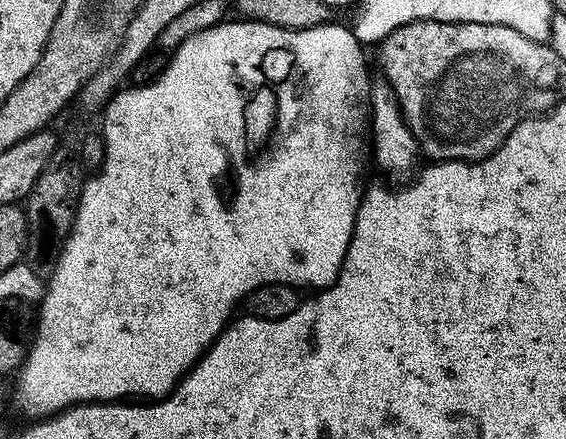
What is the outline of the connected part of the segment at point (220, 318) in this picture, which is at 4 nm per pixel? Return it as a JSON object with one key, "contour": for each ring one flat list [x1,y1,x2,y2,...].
{"contour":[[223,20,223,21,221,21,221,22,219,22,219,24,218,24,218,25,216,25,216,26,212,26,212,27,208,27,208,28,206,28,206,30,204,30,204,31,198,31,198,32,196,32,196,33,195,33,195,34,194,34,194,35,192,35,192,36,191,36,191,37,190,37,190,38,188,38,188,39,185,39,185,40,183,40,183,42,182,42,182,43,180,43,180,45,179,45,179,46,178,46,178,48,177,48,177,49,176,49,176,50,174,50,174,51,173,51,173,53,171,53,171,54,170,54,170,55,169,55,169,58,168,58,168,61,167,61,167,62,166,62,166,63,165,63,165,66,164,66,164,67,163,67,163,69,162,69,162,71,161,71,161,73,160,73,160,74,159,74,159,75,158,75,158,77,157,77,157,78,155,78,155,79,154,79,154,80,153,80,153,81,151,81,151,82,149,82,149,83,147,83,147,84,146,84,146,85,135,85,135,86,134,86,134,87,133,87,133,88,129,88,129,89,130,89,130,90,126,90,126,89,127,89,127,88,122,88,122,89,119,89,119,90,118,90,118,91,117,91,117,93,115,93,115,95,114,95,114,97,113,97,113,98,111,98,111,99,110,99,110,101,109,101,109,102,107,102,107,103,106,103,106,105,105,105,105,107,104,107,104,113,103,113,103,114,102,114,102,115,101,115,101,117,102,117,102,116,103,116,103,118,102,118,102,130,101,130,101,129,100,129,100,137,101,137,101,139,102,139,102,141,103,141,103,142,105,142,105,143,106,143,106,158,105,158,105,159,104,159,104,160,103,160,103,161,102,161,102,168,101,168,101,170,99,170,99,171,97,171,97,173,95,173,95,174,94,174,94,175,93,175,93,176,90,176,90,177,87,177,87,178,86,178,86,179,85,179,85,182,84,182,84,185,83,185,83,187,82,187,82,192,81,192,81,194,79,194,79,195,78,195,78,197,77,197,77,199,76,199,76,209,75,209,75,211,74,211,74,213,73,213,73,215,72,215,72,225,71,225,71,226,70,226,70,227,69,227,69,230,68,230,68,233,67,233,67,234,66,234,66,235,65,235,65,238,64,238,64,241,63,241,63,242,62,242,62,243,61,243,61,246,60,246,60,249,62,249,62,255,60,255,60,256,59,256,59,258,58,258,58,263,56,263,56,264,55,264,55,266,54,266,54,275,52,275,52,276,51,276,51,278,48,278,48,281,47,281,47,282,46,282,46,283,45,283,45,294,43,294,43,296,42,296,42,297,41,297,41,299,40,299,40,305,39,305,39,306,38,306,38,307,40,307,40,306,42,306,42,307,40,307,40,308,39,308,39,310,36,310,36,325,35,325,35,326,34,326,34,327,33,327,33,330,32,330,32,341,31,341,31,342,30,342,30,343,29,343,29,346,28,346,28,349,27,349,27,351,26,351,26,358,25,358,25,359,24,359,24,360,23,360,23,362,22,362,22,365,21,365,21,367,20,367,20,369,19,369,19,370,18,370,18,371,17,371,17,374,16,374,16,379,17,379,17,378,18,378,18,390,19,390,19,394,18,394,18,406,19,406,19,408,20,408,20,409,22,409,22,410,23,410,23,412,24,412,24,413,26,413,26,414,38,414,38,415,34,415,34,416,53,416,53,415,55,415,55,414,61,414,61,413,62,413,62,411,64,411,64,410,69,410,69,409,70,409,70,407,71,407,71,406,80,406,80,405,83,405,83,404,89,404,89,403,92,403,92,402,112,402,112,401,115,401,115,400,161,400,161,399,163,399,163,398,165,398,165,397,166,397,166,395,168,395,168,394,170,394,170,393,172,393,172,392,173,392,173,391,174,391,174,388,175,388,175,386,177,386,177,385,178,385,178,383,179,383,179,382,181,382,181,381,182,381,182,377,184,377,184,375,186,375,186,373,187,373,187,372,189,372,189,371,190,371,190,369,191,369,191,368,193,368,193,367,194,367,194,364,195,364,195,362,197,362,197,361,198,361,198,359,199,359,199,358,201,358,201,357,202,357,202,355,203,355,203,354,205,354,205,352,206,352,206,349,208,349,208,347,209,347,209,346,211,346,211,345,212,345,212,344,213,344,213,343,214,343,214,342,215,342,215,340,217,340,217,338,218,338,218,335,219,335,219,334,221,334,221,333,222,333,222,331,223,331,223,330,225,330,225,329,226,329,226,327,227,327,227,325,228,325,228,323,229,323,229,322,230,322,230,321,231,321,231,318,232,318,232,313,231,313,231,314,230,314,230,309,232,309,232,308,233,308,233,306,234,306,234,305,236,305,236,304,237,304,237,302,238,302,238,305,239,305,239,303,241,303,241,302,242,302,242,301,243,301,243,299,245,299,245,297,246,297,246,295,247,295,247,294,251,294,251,292,252,292,252,291,253,291,253,290,255,290,255,289,256,289,256,288,260,288,260,287,261,287,261,286,267,286,267,285,268,285,268,284,284,284,284,285,285,285,285,286,292,286,292,287,295,287,295,288,303,288,303,287,302,287,302,286,318,286,318,287,314,287,314,288,325,288,325,287,327,287,327,286,332,286,332,285,334,285,334,282,335,282,335,281,336,281,336,279,338,279,338,273,339,273,339,272,341,272,341,270,342,270,342,261,343,261,343,260,344,260,344,256,345,256,345,255,346,255,346,253,347,253,347,252,348,252,348,244,349,244,349,243,350,243,350,241,351,241,351,240,352,240,352,236,353,236,353,235,354,235,354,225,355,225,355,224,356,224,356,220,357,220,357,219,358,219,358,204,359,204,359,202,361,202,361,201,362,201,362,199,363,199,363,197,364,197,364,190,363,190,363,187,361,187,361,188,360,188,360,187,358,187,358,185,360,185,360,184,361,184,361,182,362,182,362,153,364,153,364,152,365,152,365,150,366,150,366,153,367,153,367,150,368,150,368,99,369,99,369,97,370,97,370,95,371,95,371,93,372,93,372,81,371,81,371,82,370,82,370,78,369,78,369,76,368,76,368,75,366,75,366,58,365,58,365,56,364,56,364,55,362,55,362,50,364,50,364,46,363,46,363,43,360,43,360,42,358,42,358,41,357,41,357,40,356,40,356,36,355,36,355,35,354,35,354,32,353,32,353,29,350,29,350,28,347,28,347,27,346,27,346,30,345,30,345,28,344,28,344,27,342,27,342,26,334,26,334,25,335,25,335,24,327,24,327,25,325,25,325,26,313,26,313,27,312,27,312,28,304,28,304,29,303,29,303,30,289,30,289,29,288,29,288,28,280,28,280,27,279,27,279,26,273,26,273,25,272,25,272,24,268,24,268,23,267,23,267,22,248,22,248,21,245,21,245,20,233,20,233,21,234,21,234,22,229,22,229,20]]}

